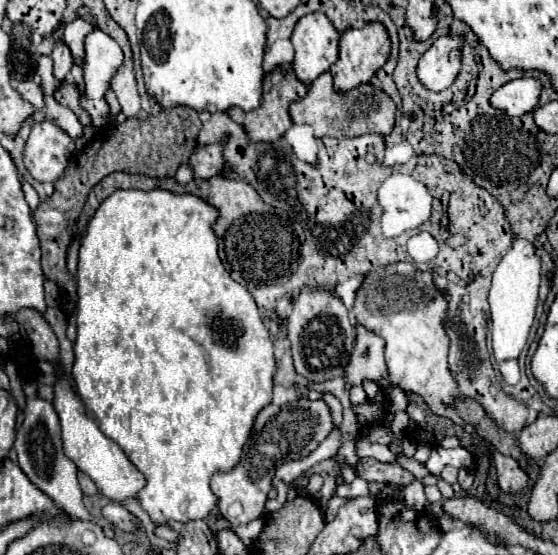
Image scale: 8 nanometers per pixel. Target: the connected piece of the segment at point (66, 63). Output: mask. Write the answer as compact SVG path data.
M58 39L54 43L54 49L52 49L52 59L54 59L54 77L56 79L66 79L66 73L70 71L72 67L72 53L68 49L68 45L64 43L64 39Z

